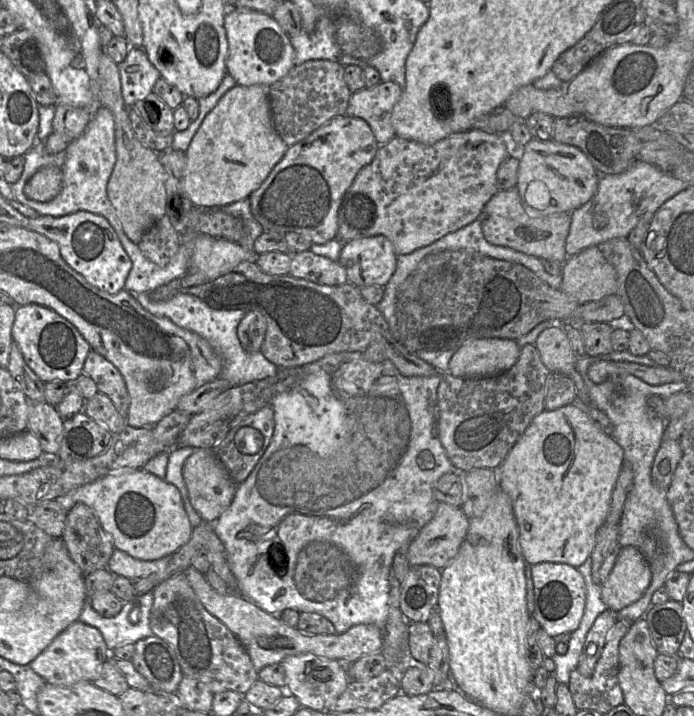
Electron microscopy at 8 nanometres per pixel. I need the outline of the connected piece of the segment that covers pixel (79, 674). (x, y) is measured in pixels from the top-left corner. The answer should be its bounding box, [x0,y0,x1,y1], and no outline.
[31,620,111,686]

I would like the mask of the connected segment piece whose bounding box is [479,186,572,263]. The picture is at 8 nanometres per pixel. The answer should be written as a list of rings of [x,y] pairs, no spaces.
[[[517,186],[497,191],[485,204],[479,216],[485,239],[493,244],[505,246],[535,256],[564,263],[568,255],[565,242],[569,233],[572,212],[560,212],[541,217],[530,217],[521,202]]]

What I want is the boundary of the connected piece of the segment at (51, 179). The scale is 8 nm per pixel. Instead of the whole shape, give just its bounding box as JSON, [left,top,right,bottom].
[24,166,63,202]

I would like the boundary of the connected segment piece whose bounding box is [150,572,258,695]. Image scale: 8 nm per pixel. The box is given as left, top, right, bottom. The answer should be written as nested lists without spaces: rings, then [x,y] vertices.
[[[185,572],[164,580],[152,592],[150,628],[170,645],[183,675],[205,683],[213,694],[233,691],[244,695],[258,679],[250,656],[238,638],[203,607]]]

